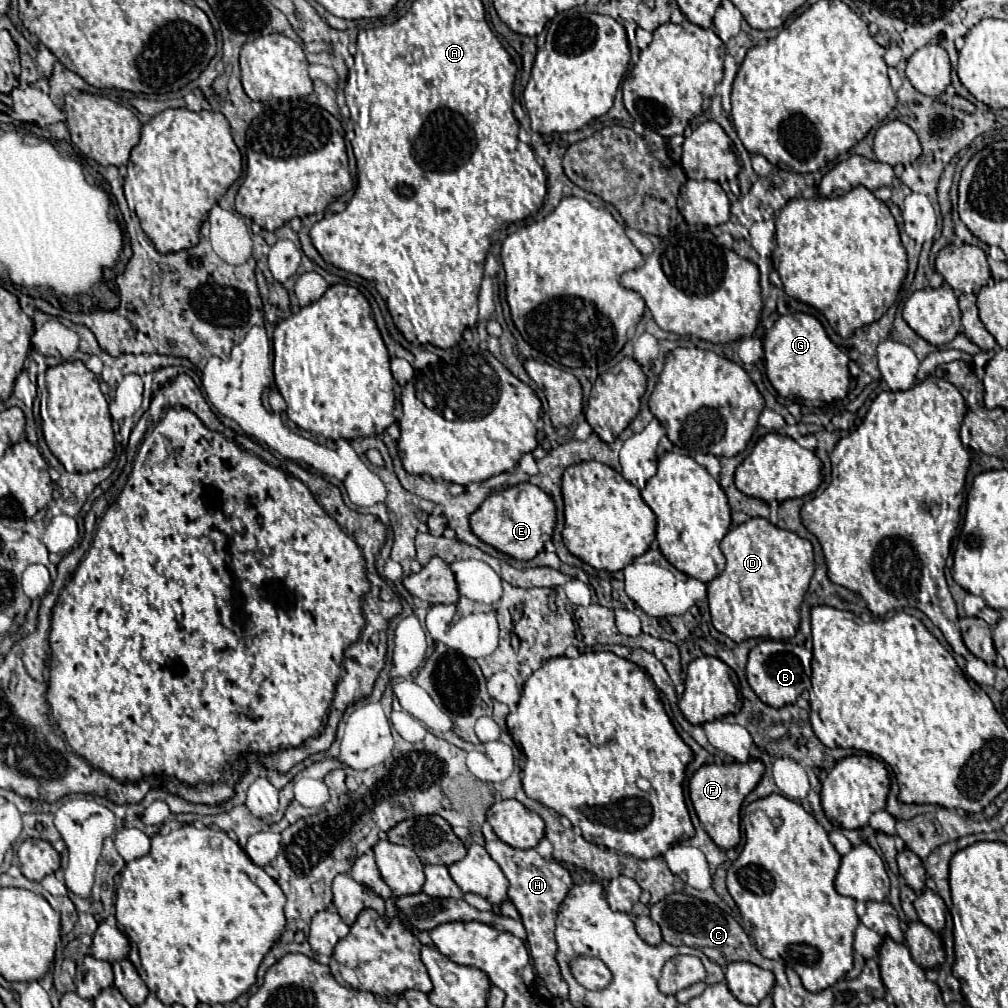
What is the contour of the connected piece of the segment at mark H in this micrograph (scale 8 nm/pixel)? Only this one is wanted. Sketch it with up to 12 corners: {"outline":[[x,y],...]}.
{"outline":[[498,838],[484,850],[510,882],[538,978],[568,998],[554,940],[568,870]]}

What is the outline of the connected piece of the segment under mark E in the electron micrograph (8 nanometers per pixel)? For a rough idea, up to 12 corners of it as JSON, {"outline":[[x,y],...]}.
{"outline":[[530,482],[490,494],[470,516],[482,542],[532,560],[556,506]]}

